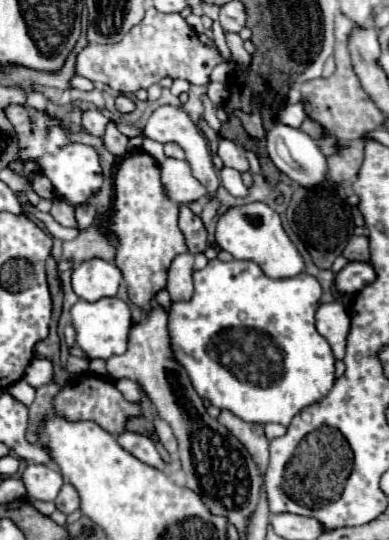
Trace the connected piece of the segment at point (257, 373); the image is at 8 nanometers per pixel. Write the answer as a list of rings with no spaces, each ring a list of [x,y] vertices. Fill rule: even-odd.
[[[214,258],[214,260],[208,262],[206,268],[194,272],[194,296],[192,296],[192,300],[188,300],[188,302],[172,302],[172,306],[170,306],[170,312],[168,312],[168,334],[170,334],[172,356],[176,358],[178,364],[182,364],[182,368],[186,370],[186,374],[188,374],[188,378],[190,378],[190,382],[192,382],[192,386],[194,386],[194,390],[198,392],[198,396],[200,396],[202,400],[208,400],[210,404],[214,404],[214,406],[220,408],[220,410],[230,410],[232,414],[236,414],[236,416],[242,418],[244,422],[254,422],[254,424],[278,422],[278,424],[282,424],[282,426],[288,426],[290,420],[292,420],[302,408],[324,400],[326,394],[330,392],[330,388],[334,386],[334,380],[336,380],[336,376],[334,376],[334,354],[332,354],[332,348],[330,348],[330,344],[316,332],[316,326],[314,326],[314,314],[316,314],[316,310],[318,310],[318,306],[320,306],[320,296],[322,296],[322,288],[320,288],[320,284],[318,284],[318,280],[316,280],[314,276],[306,274],[306,272],[302,272],[302,274],[298,274],[298,276],[292,276],[292,278],[268,278],[268,276],[262,272],[262,268],[260,268],[256,262],[252,262],[252,260],[220,262],[218,258]],[[238,328],[256,330],[256,332],[268,334],[272,344],[270,344],[268,348],[258,348],[258,356],[256,356],[256,354],[252,356],[252,364],[244,364],[244,366],[240,366],[240,368],[238,368],[238,366],[228,366],[228,364],[224,366],[224,364],[220,362],[220,350],[214,348],[214,346],[218,344],[218,336],[220,336],[222,332],[238,330]]]

